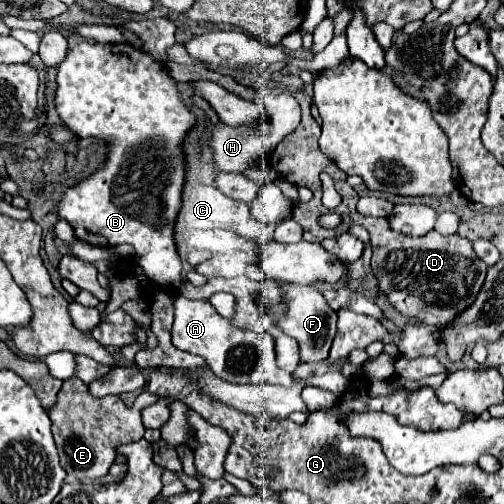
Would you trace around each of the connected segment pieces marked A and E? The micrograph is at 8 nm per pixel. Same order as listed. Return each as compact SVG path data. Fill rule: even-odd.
M180 291L174 295L174 325L172 343L180 351L188 351L206 361L206 365L224 381L230 383L270 383L292 387L294 375L282 371L276 365L274 337L268 333L254 333L250 329L236 327L230 319L222 317L208 301L194 301L184 297Z
M78 377L64 381L62 389L58 391L58 399L50 407L48 415L52 421L54 441L60 453L60 463L68 475L80 481L100 479L108 475L108 469L116 459L116 445L138 441L144 437L138 403L134 407L126 407L116 395L96 399L88 393L88 385L84 385Z

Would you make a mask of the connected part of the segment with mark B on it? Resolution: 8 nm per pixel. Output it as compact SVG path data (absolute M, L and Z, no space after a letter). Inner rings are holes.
M92 41L78 43L62 61L56 75L56 109L78 137L98 137L110 143L110 157L106 165L92 177L66 189L58 203L60 219L68 219L78 239L94 247L116 247L128 243L136 249L136 259L148 279L164 287L178 287L182 275L182 261L174 245L174 219L180 207L180 191L184 183L184 161L180 141L194 125L194 115L178 97L176 81L168 75L162 63L140 49L124 43L102 45Z

